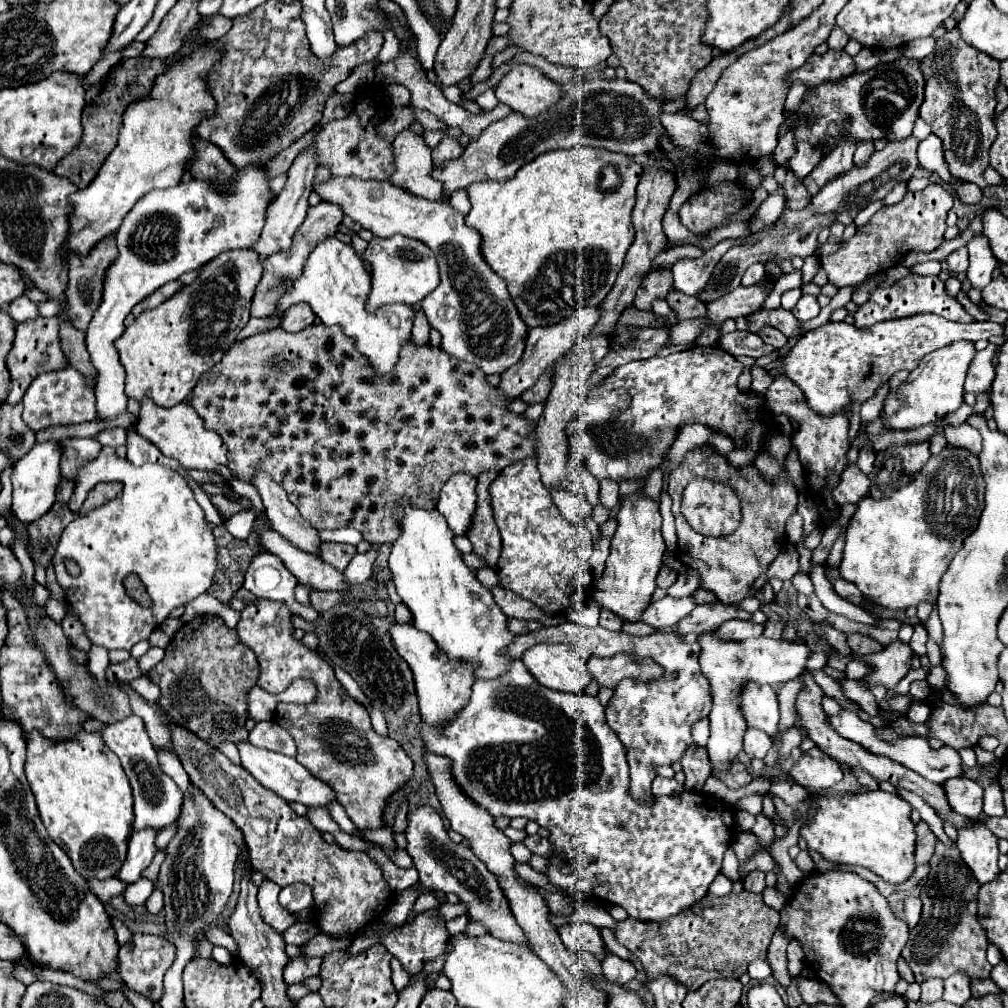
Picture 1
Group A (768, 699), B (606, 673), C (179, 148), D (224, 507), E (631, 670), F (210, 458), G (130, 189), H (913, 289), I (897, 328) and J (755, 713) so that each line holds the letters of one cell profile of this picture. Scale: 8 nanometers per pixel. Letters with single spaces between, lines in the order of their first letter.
A J
B E
C G
D
F
H
I

